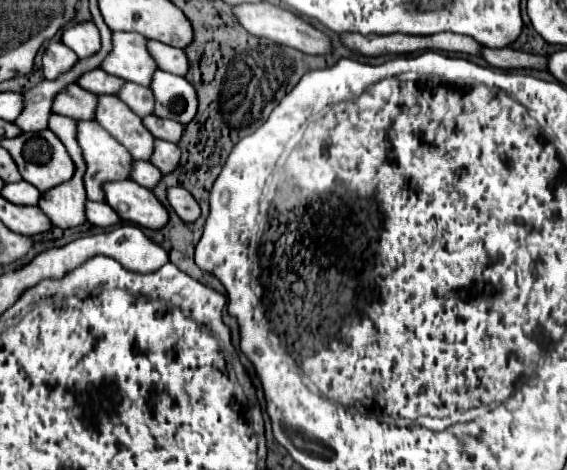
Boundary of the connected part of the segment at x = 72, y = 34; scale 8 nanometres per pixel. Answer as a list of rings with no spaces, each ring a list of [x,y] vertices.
[[[78,23],[64,31],[62,43],[70,47],[80,59],[86,59],[100,51],[100,33],[92,23]]]

